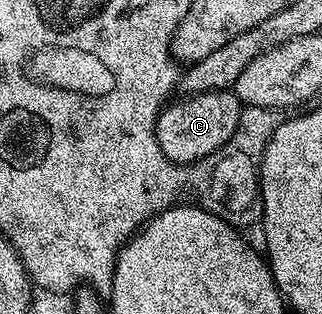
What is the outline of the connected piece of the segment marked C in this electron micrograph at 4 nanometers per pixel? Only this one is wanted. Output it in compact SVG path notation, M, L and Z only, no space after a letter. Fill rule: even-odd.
M234 91L200 92L188 95L187 100L168 103L155 122L155 137L165 154L175 164L192 164L216 152L241 127L241 105Z

